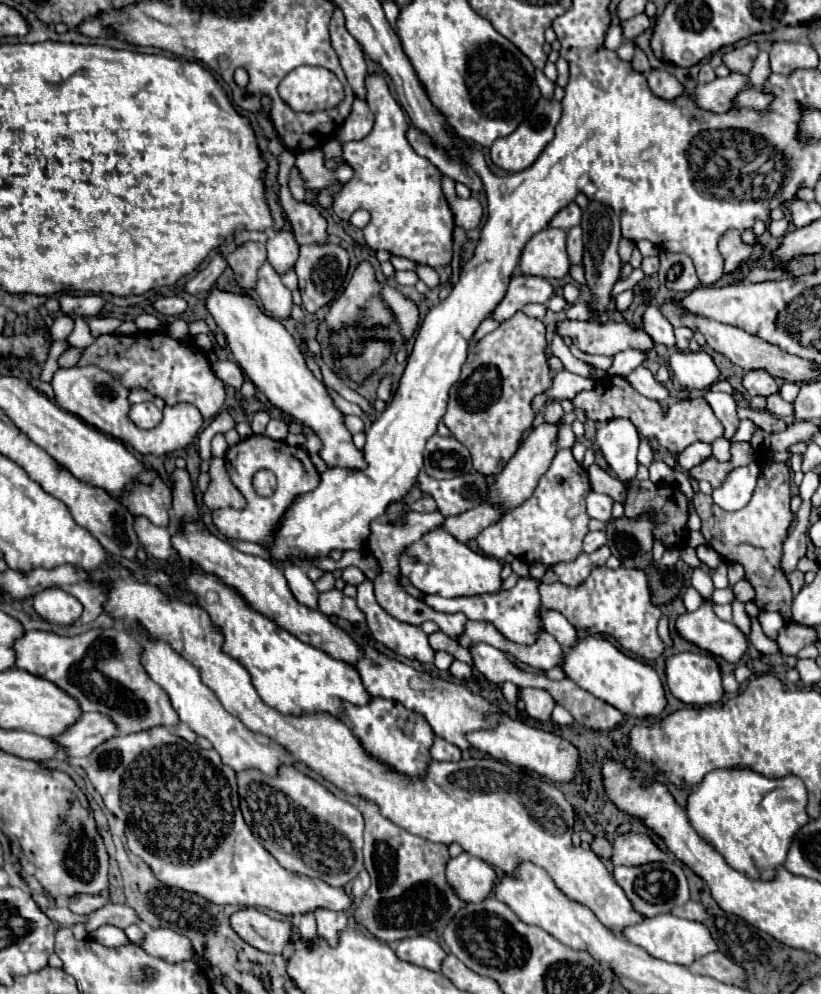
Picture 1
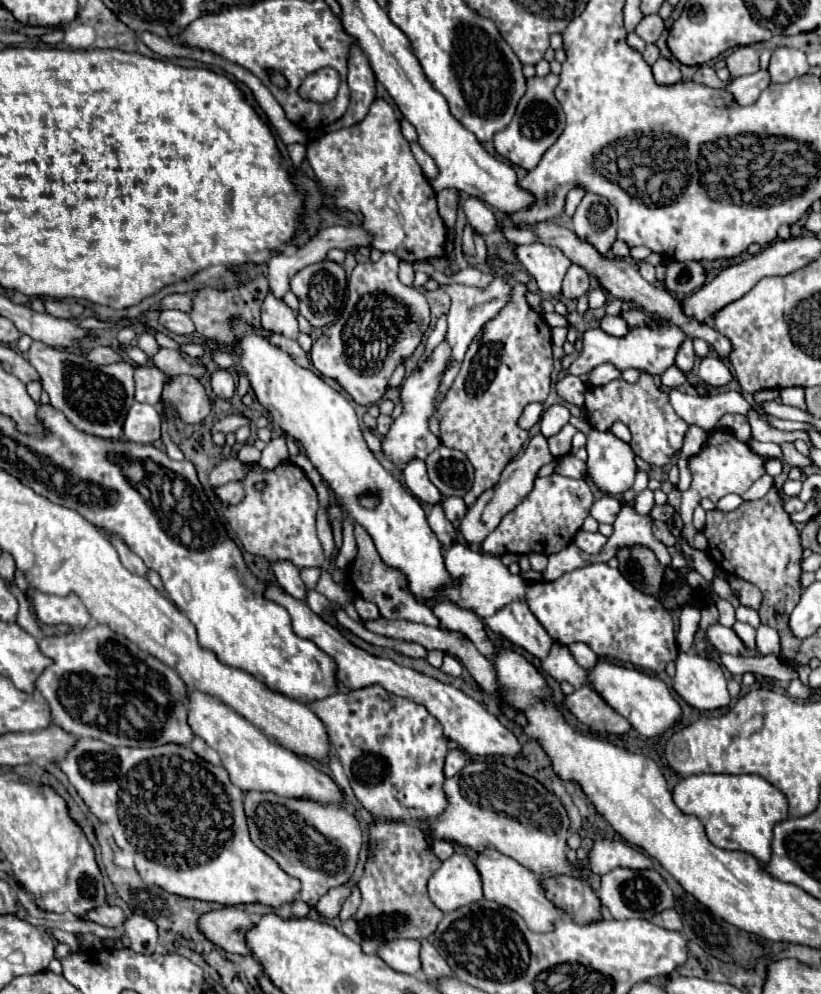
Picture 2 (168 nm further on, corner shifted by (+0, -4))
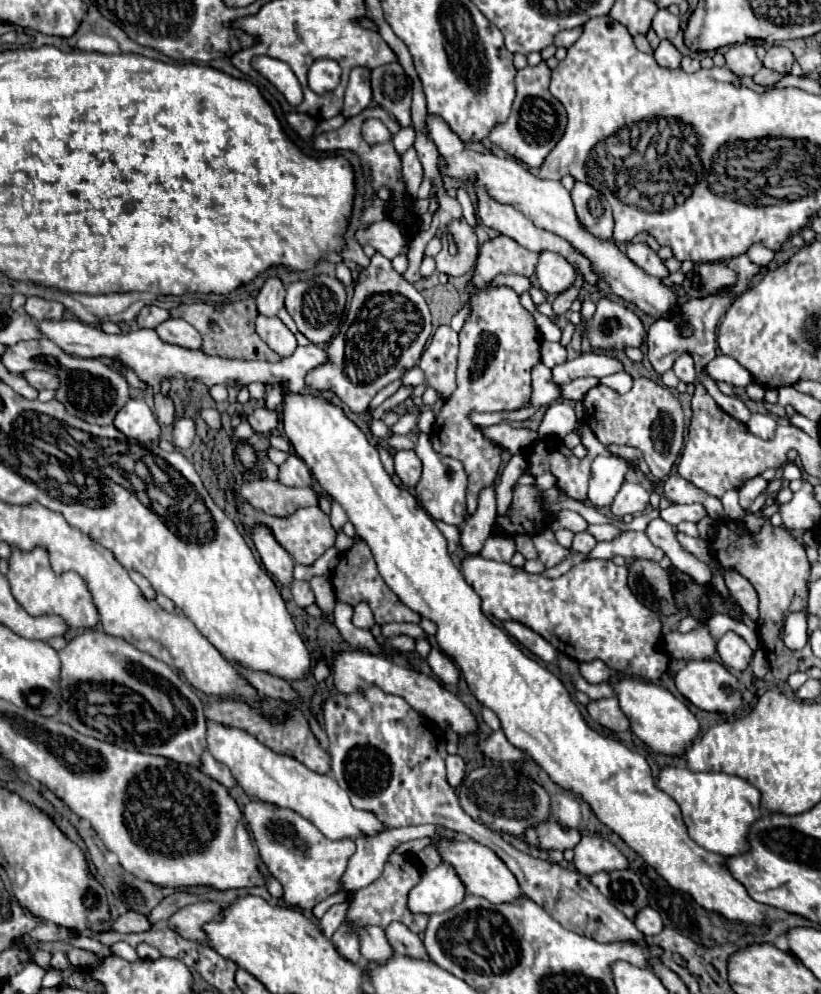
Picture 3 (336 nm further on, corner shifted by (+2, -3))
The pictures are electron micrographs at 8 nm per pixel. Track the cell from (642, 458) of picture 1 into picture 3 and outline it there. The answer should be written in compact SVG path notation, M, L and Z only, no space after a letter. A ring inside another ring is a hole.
M625 482L625 484L621 486L621 490L617 492L613 504L611 504L611 512L613 512L617 518L623 518L625 514L643 512L647 504L649 504L649 492L647 492L641 484Z

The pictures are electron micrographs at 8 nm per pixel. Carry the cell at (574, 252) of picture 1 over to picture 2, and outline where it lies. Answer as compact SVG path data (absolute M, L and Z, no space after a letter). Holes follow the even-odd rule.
M571 263L563 279L563 295L569 299L579 299L589 289L589 283L591 283L591 277L587 269L577 263Z

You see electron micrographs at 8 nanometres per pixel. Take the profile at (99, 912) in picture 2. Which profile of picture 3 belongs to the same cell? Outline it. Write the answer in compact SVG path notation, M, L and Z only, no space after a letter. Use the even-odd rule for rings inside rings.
M127 912L113 922L113 930L117 930L117 932L147 932L147 930L151 930L151 922L143 914Z

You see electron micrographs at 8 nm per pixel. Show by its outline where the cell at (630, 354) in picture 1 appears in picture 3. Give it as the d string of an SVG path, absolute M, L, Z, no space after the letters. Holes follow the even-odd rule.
M577 378L577 380L561 386L561 400L571 400L571 402L583 400L587 390L597 384L599 384L597 378Z

